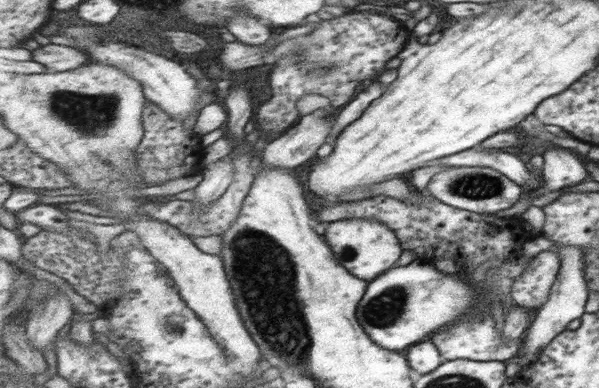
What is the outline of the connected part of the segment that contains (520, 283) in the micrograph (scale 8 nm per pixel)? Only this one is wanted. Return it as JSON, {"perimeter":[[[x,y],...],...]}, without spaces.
{"perimeter":[[[557,252],[539,253],[513,283],[510,295],[518,306],[541,309],[550,300],[552,288],[561,269],[562,260]]]}

